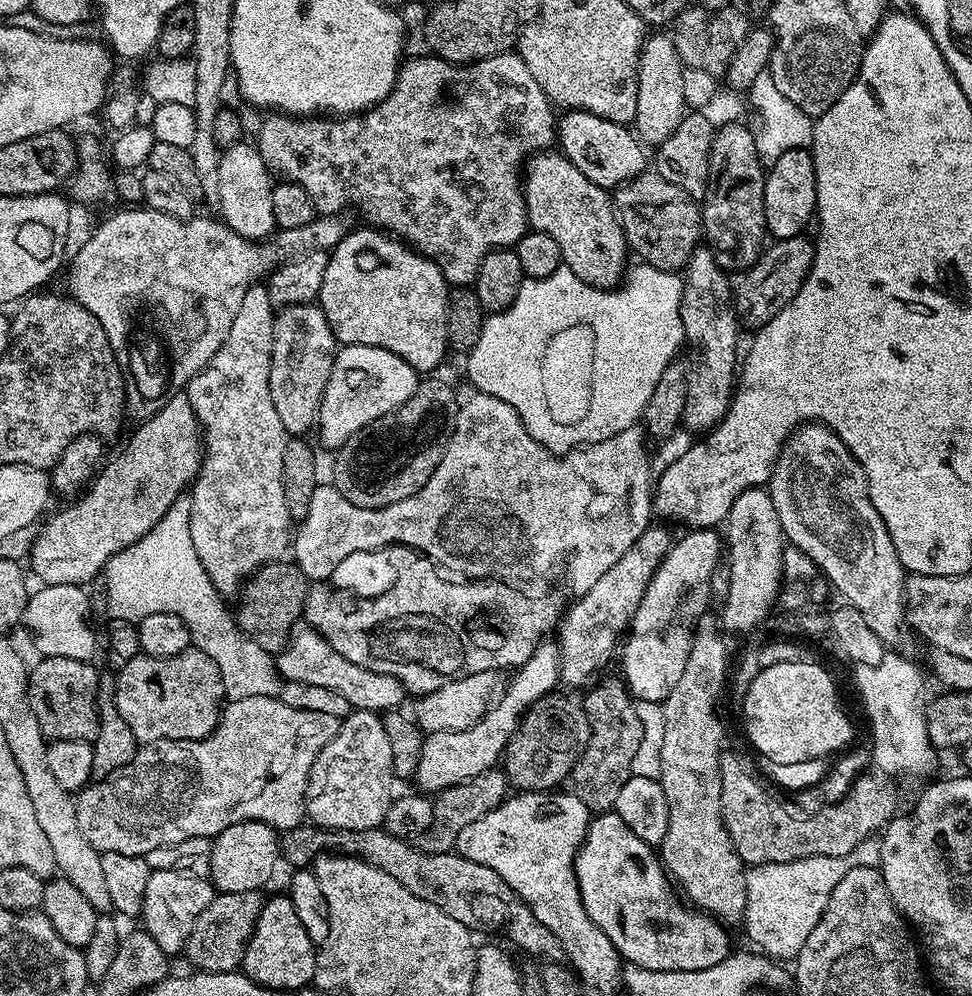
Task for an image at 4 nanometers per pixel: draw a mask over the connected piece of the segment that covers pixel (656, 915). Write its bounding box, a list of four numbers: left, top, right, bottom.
[576,810,734,970]

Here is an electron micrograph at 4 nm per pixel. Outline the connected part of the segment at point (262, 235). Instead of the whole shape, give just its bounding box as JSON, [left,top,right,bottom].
[218,142,277,242]

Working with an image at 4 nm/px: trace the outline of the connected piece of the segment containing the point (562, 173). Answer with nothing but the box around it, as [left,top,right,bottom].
[522,150,630,289]

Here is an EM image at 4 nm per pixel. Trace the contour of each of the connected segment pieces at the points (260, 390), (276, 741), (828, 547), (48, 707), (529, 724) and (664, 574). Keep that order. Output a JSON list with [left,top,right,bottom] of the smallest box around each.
[[186,283,294,598],[75,696,342,856],[766,422,914,653],[28,656,100,740],[502,693,592,792],[622,528,722,704]]

